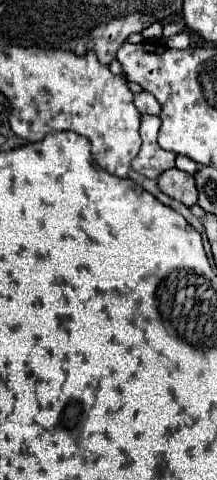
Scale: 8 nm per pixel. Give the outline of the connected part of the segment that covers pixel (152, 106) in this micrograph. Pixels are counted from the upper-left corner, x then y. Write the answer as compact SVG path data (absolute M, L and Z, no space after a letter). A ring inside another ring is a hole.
M139 91L133 95L133 101L135 101L135 107L139 109L139 113L147 113L147 115L159 115L161 107L159 103L155 101L155 97L147 91Z

